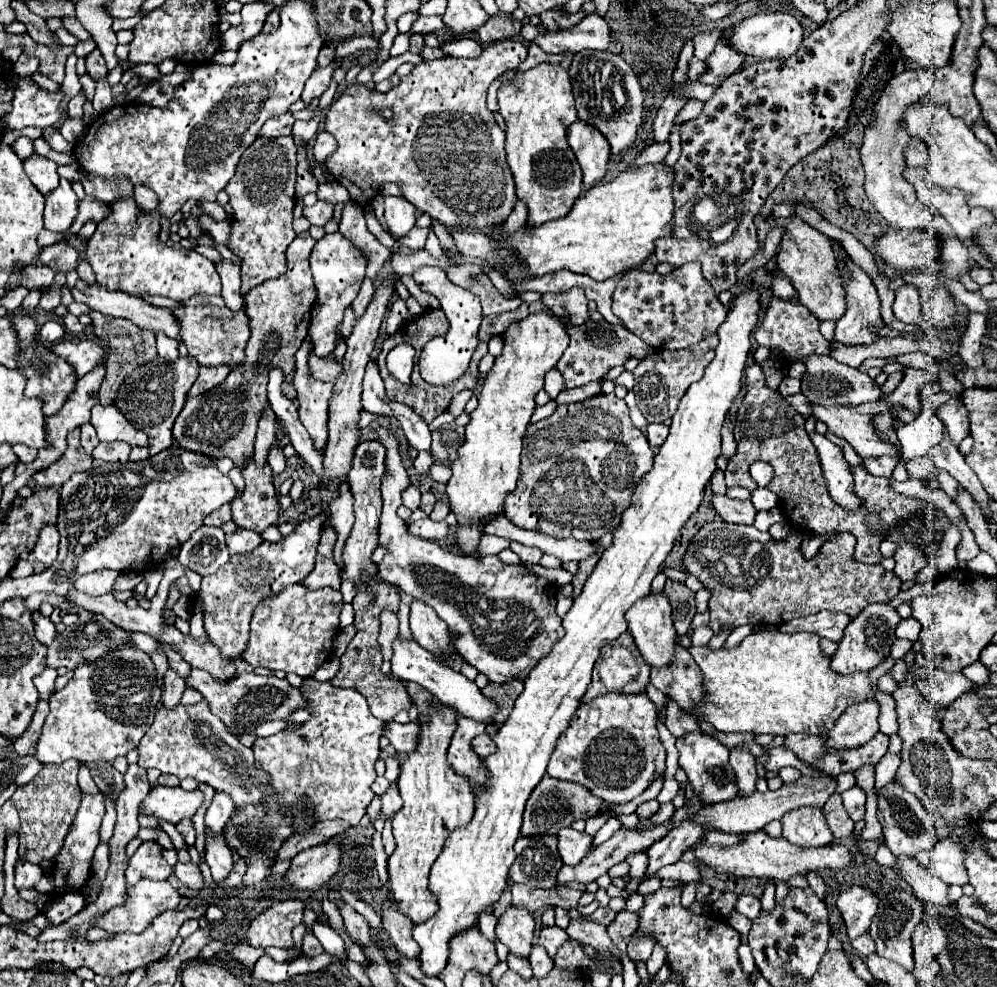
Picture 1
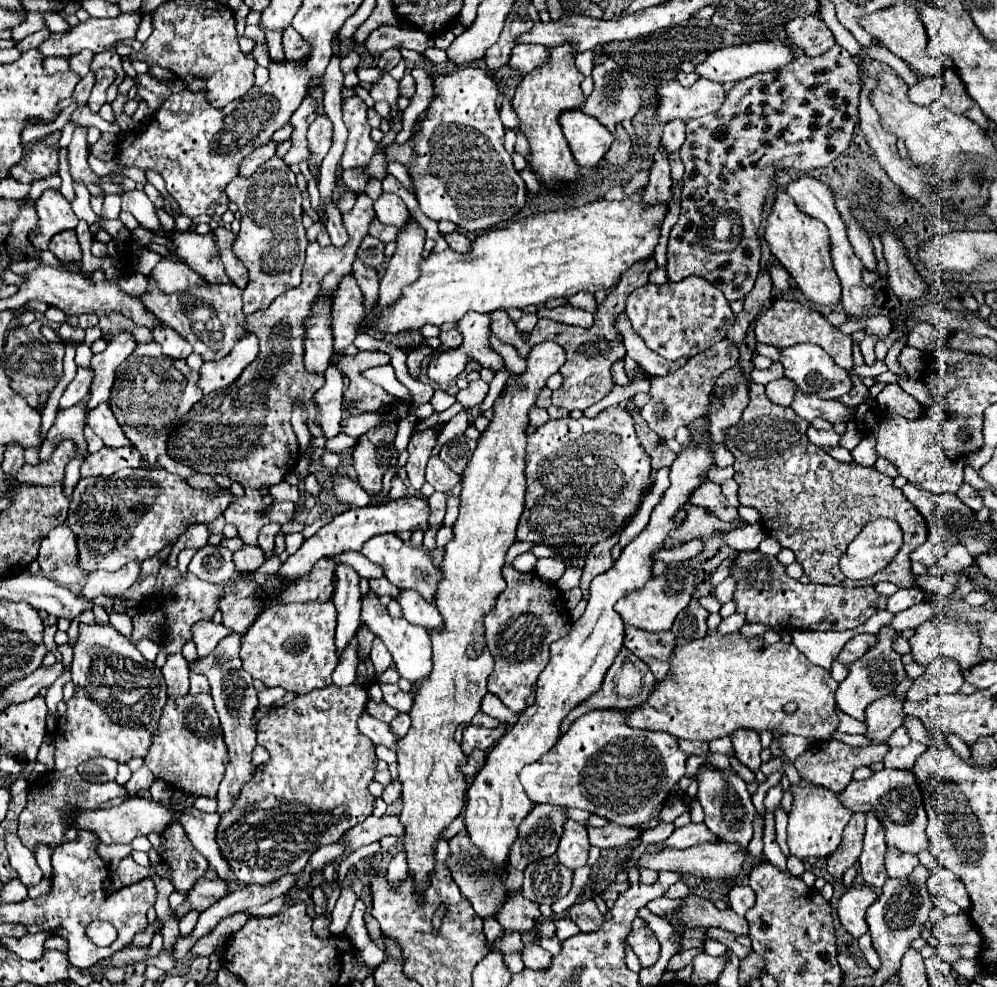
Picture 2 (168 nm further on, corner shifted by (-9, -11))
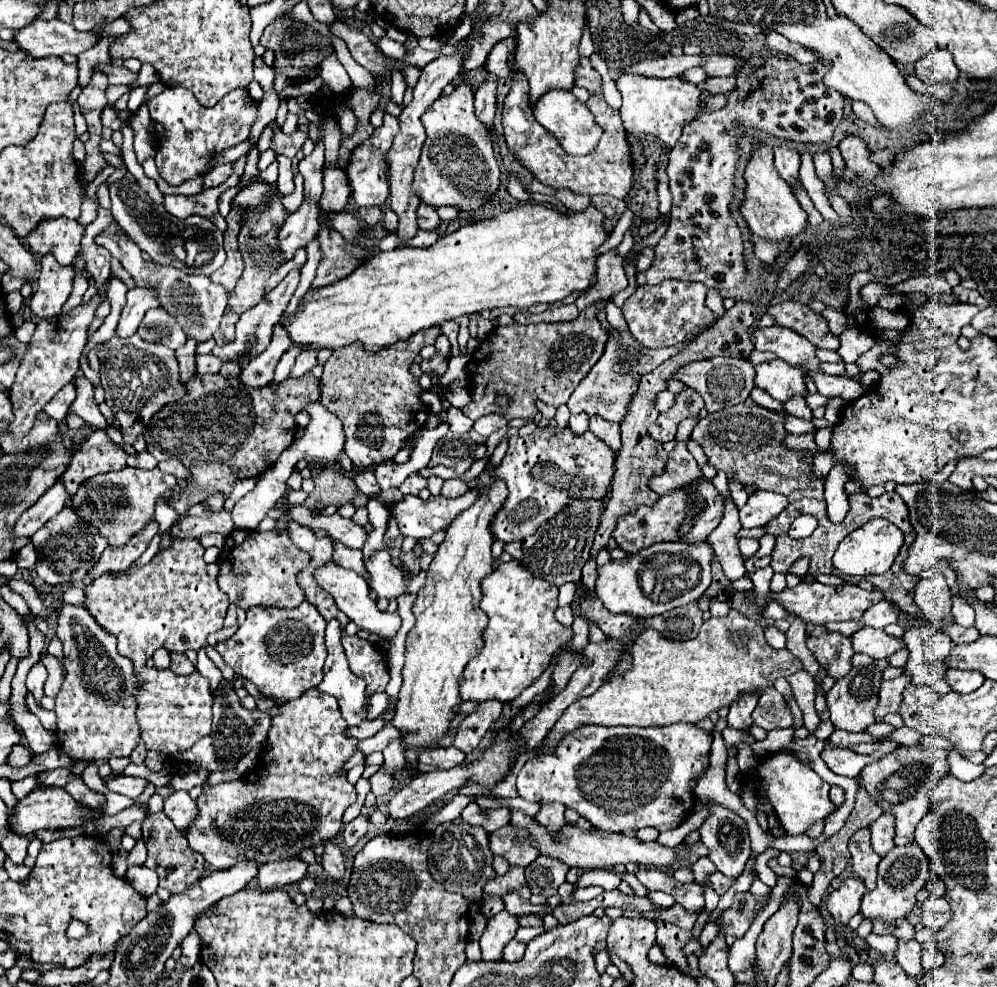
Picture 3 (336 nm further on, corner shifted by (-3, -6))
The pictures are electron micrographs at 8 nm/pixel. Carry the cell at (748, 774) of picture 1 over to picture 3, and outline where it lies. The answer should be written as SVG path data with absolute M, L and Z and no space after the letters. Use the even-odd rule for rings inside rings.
M742 694L742 696L730 706L730 712L728 712L728 726L730 726L730 728L742 730L742 732L750 732L750 726L754 724L754 722L752 722L752 710L756 708L758 696L760 696L760 694Z

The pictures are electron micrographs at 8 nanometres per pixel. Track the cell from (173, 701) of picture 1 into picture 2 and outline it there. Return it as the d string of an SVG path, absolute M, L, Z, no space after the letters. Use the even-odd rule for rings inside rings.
M180 653L168 655L168 659L166 659L166 663L160 671L166 679L168 693L172 697L188 693L188 673L190 673L190 669L188 669L188 661Z

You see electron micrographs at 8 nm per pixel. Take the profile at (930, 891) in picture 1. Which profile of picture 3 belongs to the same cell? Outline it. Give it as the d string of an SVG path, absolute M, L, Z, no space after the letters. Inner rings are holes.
M882 814L878 820L870 824L870 832L872 832L872 848L884 858L884 854L894 848L894 816Z

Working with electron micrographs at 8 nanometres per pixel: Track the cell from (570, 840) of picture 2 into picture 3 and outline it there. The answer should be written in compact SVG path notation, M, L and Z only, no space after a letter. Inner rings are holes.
M558 802L552 804L542 804L540 812L534 816L534 820L542 826L546 826L546 830L550 830L550 834L558 834L558 830L562 826L566 826L566 818L564 818L564 806Z

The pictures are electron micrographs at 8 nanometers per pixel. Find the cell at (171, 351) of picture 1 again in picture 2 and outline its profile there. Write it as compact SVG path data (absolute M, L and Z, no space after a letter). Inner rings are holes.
M154 327L152 337L156 343L162 345L164 355L168 355L168 357L180 359L180 357L188 357L192 353L192 345L180 333L176 333L172 327Z

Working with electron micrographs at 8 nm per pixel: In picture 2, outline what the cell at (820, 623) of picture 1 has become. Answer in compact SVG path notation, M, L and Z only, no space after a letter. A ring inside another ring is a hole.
M862 633L862 635L852 637L852 639L844 645L842 653L838 655L838 661L844 663L844 665L850 665L850 663L858 661L864 653L870 651L870 647L872 647L876 641L878 641L878 637L876 637L876 635L870 635L870 633Z

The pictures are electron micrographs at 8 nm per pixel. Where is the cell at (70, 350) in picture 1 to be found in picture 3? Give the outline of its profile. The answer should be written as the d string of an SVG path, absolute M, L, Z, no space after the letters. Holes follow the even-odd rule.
M74 382L70 386L64 386L46 406L44 406L44 412L54 418L54 420L64 420L66 414L68 414L68 408L70 404L74 402L76 398L76 390L74 390Z

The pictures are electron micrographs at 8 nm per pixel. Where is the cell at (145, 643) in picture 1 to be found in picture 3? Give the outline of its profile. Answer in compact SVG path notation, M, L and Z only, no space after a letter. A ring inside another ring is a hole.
M70 586L64 590L64 600L68 604L82 604L84 606L86 604L86 592L80 586Z

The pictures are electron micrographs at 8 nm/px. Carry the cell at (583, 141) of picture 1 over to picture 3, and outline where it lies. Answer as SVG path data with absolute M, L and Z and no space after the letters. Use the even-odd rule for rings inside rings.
M550 90L544 94L544 98L540 98L534 106L534 116L536 120L546 128L550 130L556 140L560 142L560 146L572 154L572 156L586 156L588 152L594 150L594 146L598 144L600 136L602 136L602 128L596 124L592 112L586 108L584 102L578 102L574 98L572 92L568 90Z

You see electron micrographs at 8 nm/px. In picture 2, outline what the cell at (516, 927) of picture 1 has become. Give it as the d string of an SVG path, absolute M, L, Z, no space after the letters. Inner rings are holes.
M520 889L506 893L506 899L496 915L498 923L504 929L514 929L518 933L532 931L538 925L538 917L540 917L538 903L522 897Z

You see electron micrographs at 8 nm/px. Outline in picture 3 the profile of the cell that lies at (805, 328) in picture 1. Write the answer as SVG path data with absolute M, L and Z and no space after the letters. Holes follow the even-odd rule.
M790 300L790 302L774 304L766 312L776 320L776 326L798 332L800 336L808 338L816 348L826 348L826 350L840 348L840 340L830 332L826 318L816 314L806 304Z

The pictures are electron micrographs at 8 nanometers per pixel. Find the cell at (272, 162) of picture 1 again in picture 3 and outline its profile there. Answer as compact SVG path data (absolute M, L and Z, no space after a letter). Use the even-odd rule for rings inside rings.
M254 180L246 188L242 188L232 204L240 210L240 234L238 234L238 248L244 258L244 272L236 284L236 288L230 292L230 300L225 309L220 332L215 332L213 339L216 345L223 346L234 341L235 327L244 310L250 310L250 306L256 306L260 298L264 296L264 288L268 278L284 264L282 254L278 254L278 230L282 228L282 222L290 216L288 210L282 204L282 194L278 192L276 184L268 184L262 180Z

